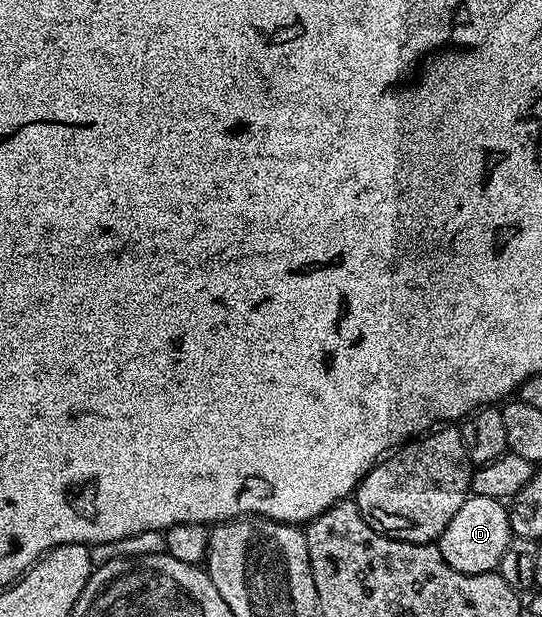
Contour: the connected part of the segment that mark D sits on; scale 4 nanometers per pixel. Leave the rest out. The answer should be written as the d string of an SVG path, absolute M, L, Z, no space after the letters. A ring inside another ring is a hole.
M473 494L455 516L451 516L451 524L443 528L441 537L435 545L455 568L455 572L464 574L487 574L496 571L503 560L503 552L507 552L507 544L515 537L511 524L509 523L509 512L506 503L499 498L488 498Z

